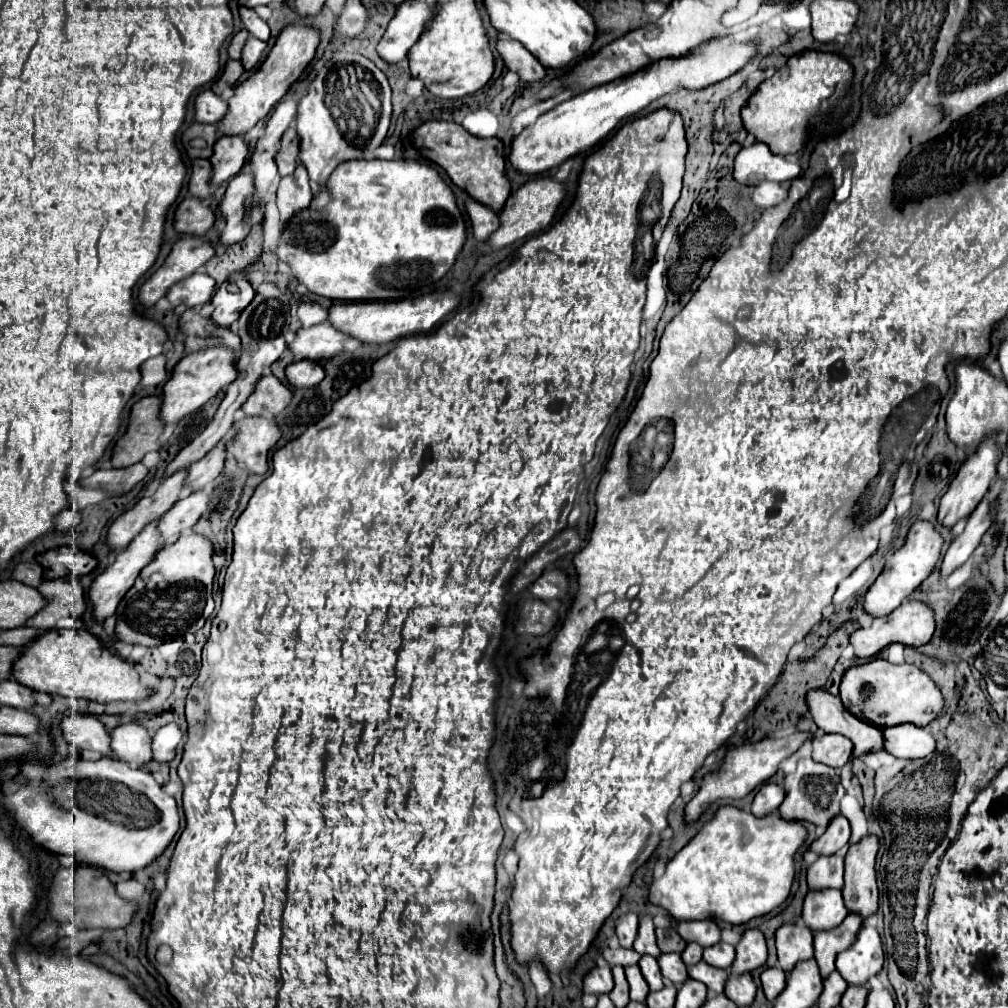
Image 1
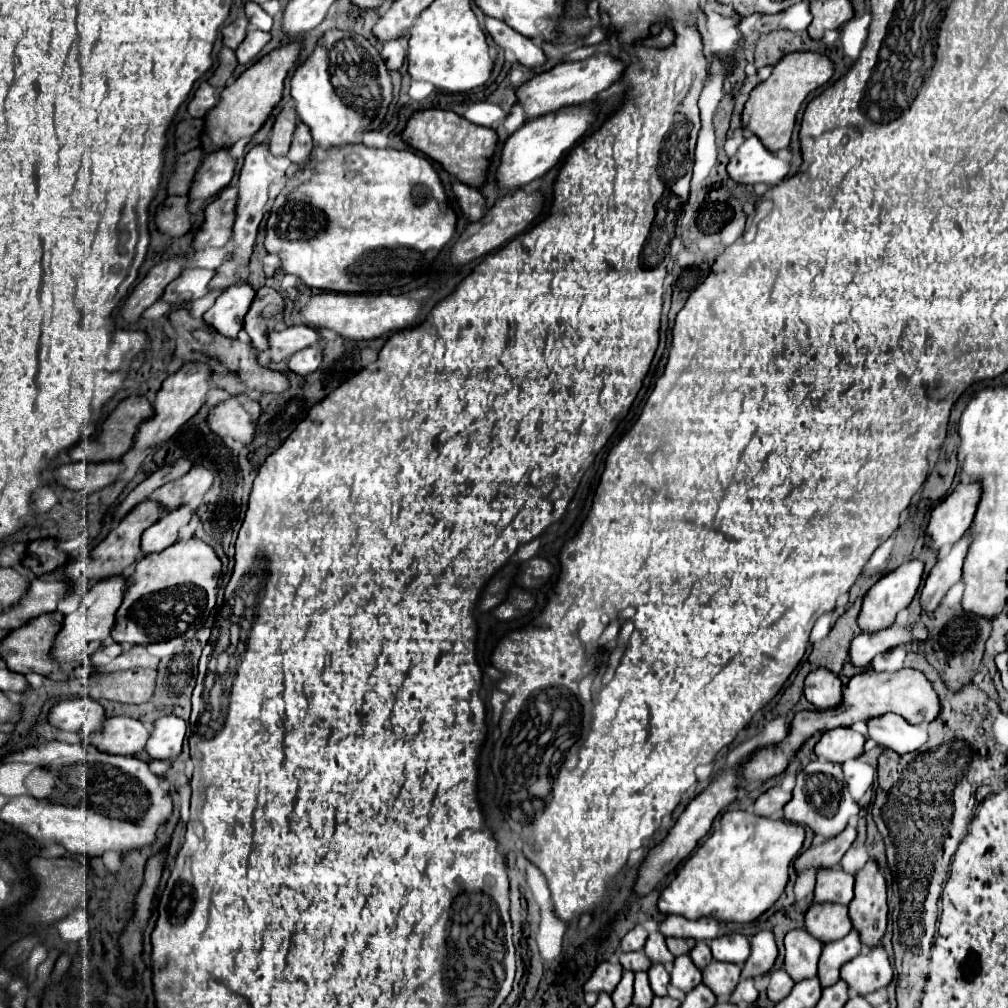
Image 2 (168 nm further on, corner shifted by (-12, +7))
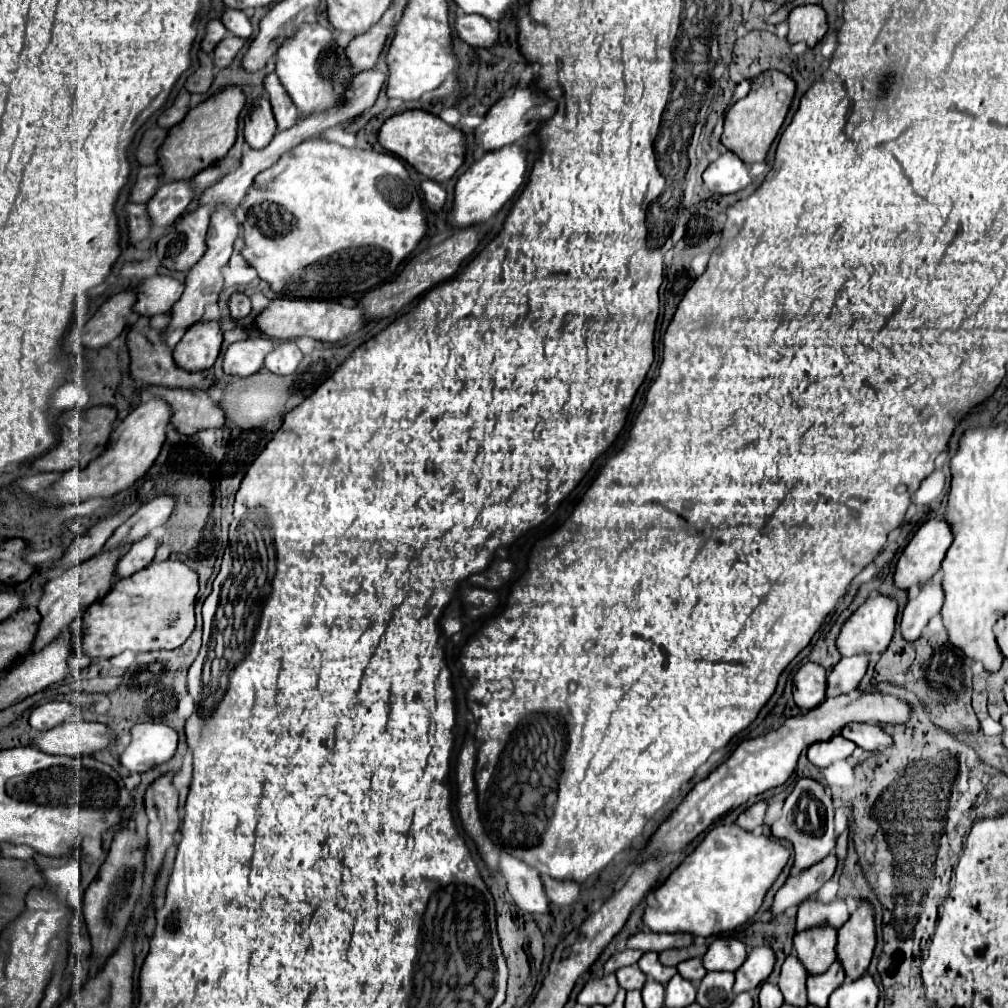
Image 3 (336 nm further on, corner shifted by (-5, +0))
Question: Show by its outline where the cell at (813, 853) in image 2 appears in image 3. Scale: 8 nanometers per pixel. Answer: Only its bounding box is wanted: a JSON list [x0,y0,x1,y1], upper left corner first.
[771,853,837,917]

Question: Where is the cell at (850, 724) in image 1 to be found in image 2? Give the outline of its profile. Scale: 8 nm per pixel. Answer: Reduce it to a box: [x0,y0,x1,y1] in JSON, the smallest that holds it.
[804,670,842,710]

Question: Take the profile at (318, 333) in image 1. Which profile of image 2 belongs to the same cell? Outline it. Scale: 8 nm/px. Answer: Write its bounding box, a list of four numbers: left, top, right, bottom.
[268,326,320,362]

